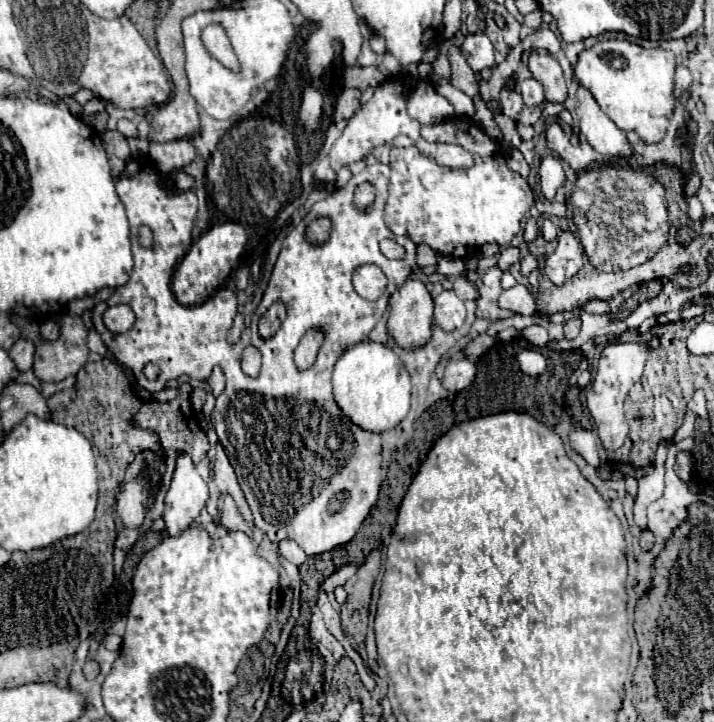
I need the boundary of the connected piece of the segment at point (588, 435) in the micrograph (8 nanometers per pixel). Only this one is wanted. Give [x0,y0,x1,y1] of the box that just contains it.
[570,430,600,468]

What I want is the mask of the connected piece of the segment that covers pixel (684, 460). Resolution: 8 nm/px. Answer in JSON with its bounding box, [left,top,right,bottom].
[676,452,694,480]

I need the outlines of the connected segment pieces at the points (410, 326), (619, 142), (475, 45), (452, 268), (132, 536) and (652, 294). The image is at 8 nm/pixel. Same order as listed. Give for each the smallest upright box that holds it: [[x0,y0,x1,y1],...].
[[390,278,434,350],[576,86,632,156],[462,32,494,72],[438,256,464,278],[115,529,141,550],[640,280,662,300]]

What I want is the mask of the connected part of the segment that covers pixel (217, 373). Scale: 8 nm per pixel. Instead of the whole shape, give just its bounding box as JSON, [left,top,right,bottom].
[208,368,224,396]

